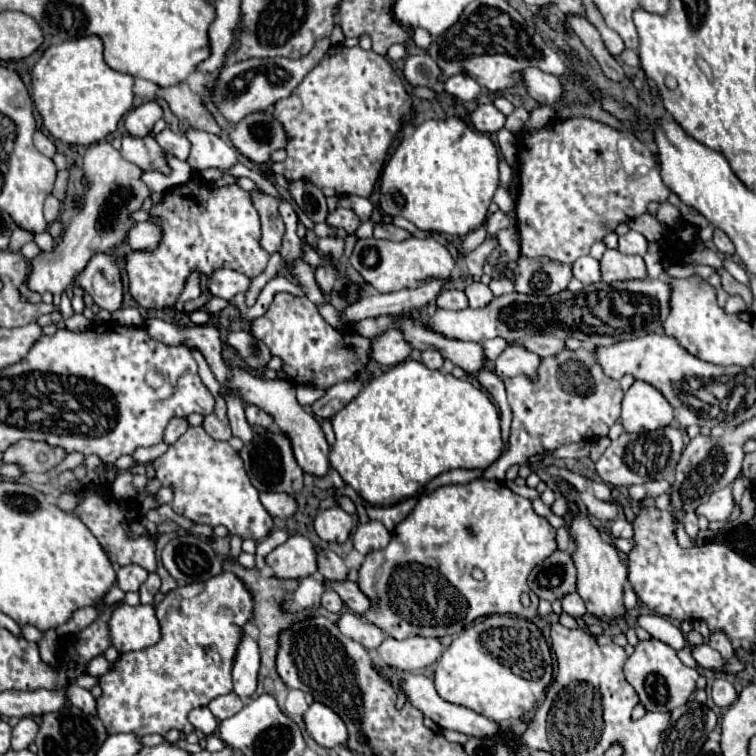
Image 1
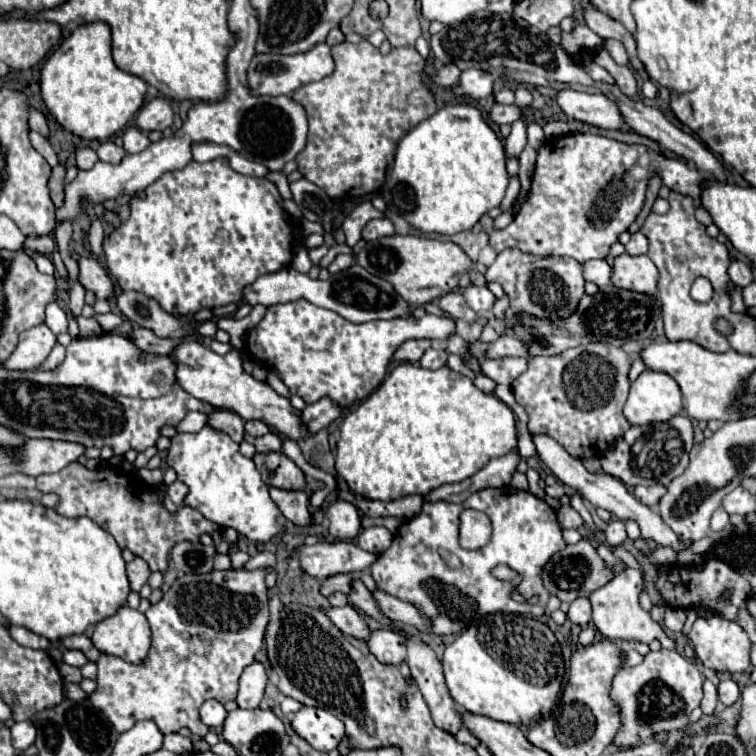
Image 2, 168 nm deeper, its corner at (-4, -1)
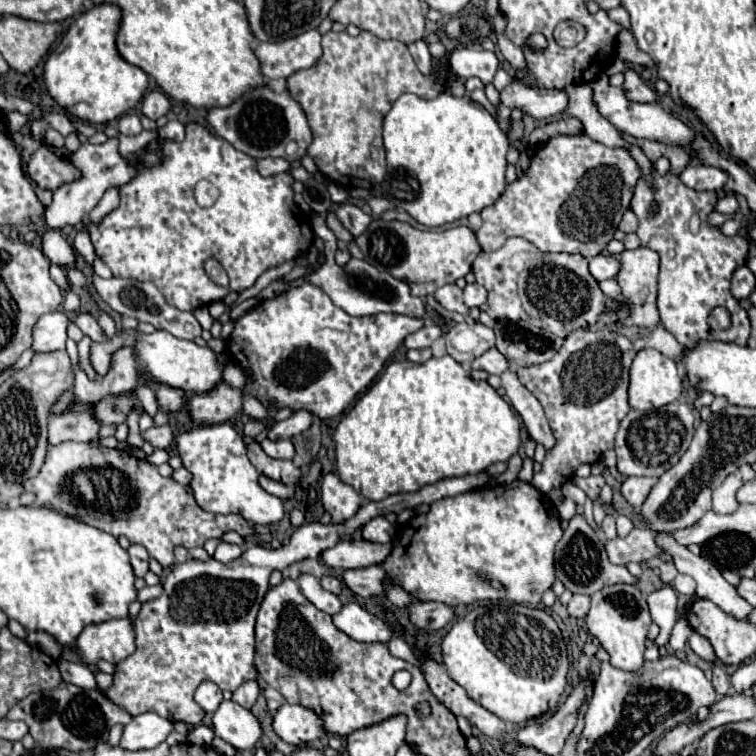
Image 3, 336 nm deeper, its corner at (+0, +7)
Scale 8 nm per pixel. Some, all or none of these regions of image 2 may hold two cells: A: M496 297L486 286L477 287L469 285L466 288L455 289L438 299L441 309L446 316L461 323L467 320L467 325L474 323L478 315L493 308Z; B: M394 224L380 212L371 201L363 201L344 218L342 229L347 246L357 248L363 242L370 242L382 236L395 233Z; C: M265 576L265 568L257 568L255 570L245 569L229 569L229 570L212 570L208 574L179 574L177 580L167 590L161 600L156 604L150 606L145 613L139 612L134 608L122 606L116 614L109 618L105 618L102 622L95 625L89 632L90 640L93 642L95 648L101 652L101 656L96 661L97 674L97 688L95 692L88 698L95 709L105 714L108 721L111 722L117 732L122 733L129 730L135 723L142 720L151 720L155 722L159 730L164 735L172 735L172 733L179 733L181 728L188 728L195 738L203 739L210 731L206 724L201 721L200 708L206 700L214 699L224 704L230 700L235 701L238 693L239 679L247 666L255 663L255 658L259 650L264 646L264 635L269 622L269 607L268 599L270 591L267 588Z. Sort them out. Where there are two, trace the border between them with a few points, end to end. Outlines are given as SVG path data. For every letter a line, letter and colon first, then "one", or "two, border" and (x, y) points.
A: two, border (462, 290), (461, 293), (464, 301), (478, 314)
B: two, border (385, 217), (372, 218), (362, 228), (362, 240)
C: two, border (144, 613), (150, 629), (150, 645), (142, 662), (131, 663), (121, 657), (101, 653)

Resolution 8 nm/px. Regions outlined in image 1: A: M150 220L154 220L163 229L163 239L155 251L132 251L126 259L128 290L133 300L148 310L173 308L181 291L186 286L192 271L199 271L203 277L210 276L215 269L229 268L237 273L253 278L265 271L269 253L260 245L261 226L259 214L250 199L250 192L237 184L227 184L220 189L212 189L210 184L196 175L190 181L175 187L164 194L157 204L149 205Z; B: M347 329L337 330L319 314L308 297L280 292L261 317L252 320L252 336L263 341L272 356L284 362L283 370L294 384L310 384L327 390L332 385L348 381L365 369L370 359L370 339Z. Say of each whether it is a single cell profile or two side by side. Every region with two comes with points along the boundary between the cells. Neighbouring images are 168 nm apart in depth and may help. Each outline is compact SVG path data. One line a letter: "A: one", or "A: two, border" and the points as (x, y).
A: one
B: one

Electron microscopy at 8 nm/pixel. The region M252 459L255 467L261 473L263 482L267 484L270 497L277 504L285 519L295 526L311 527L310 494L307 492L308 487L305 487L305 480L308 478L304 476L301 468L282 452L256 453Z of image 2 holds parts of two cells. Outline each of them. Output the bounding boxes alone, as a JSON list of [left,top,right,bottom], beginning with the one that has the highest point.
[[252,452,307,491],[268,487,312,526]]

